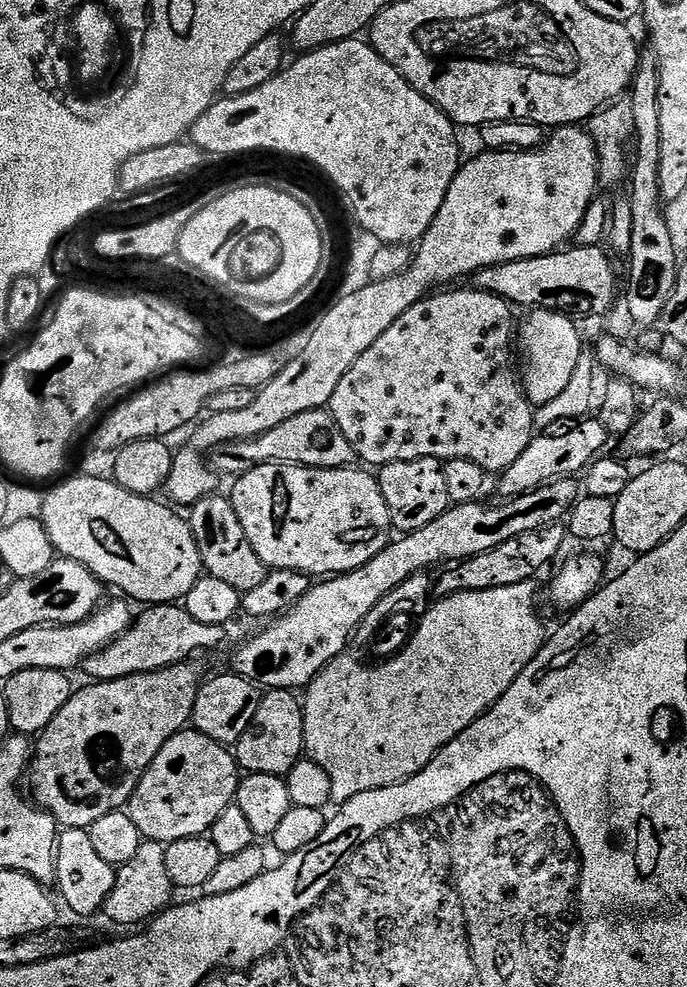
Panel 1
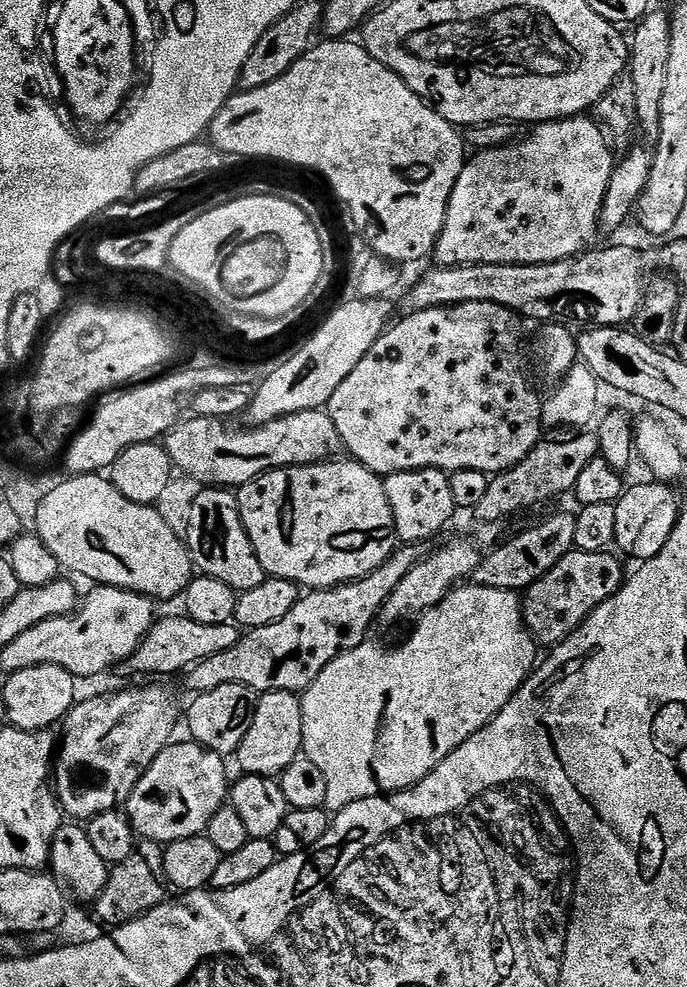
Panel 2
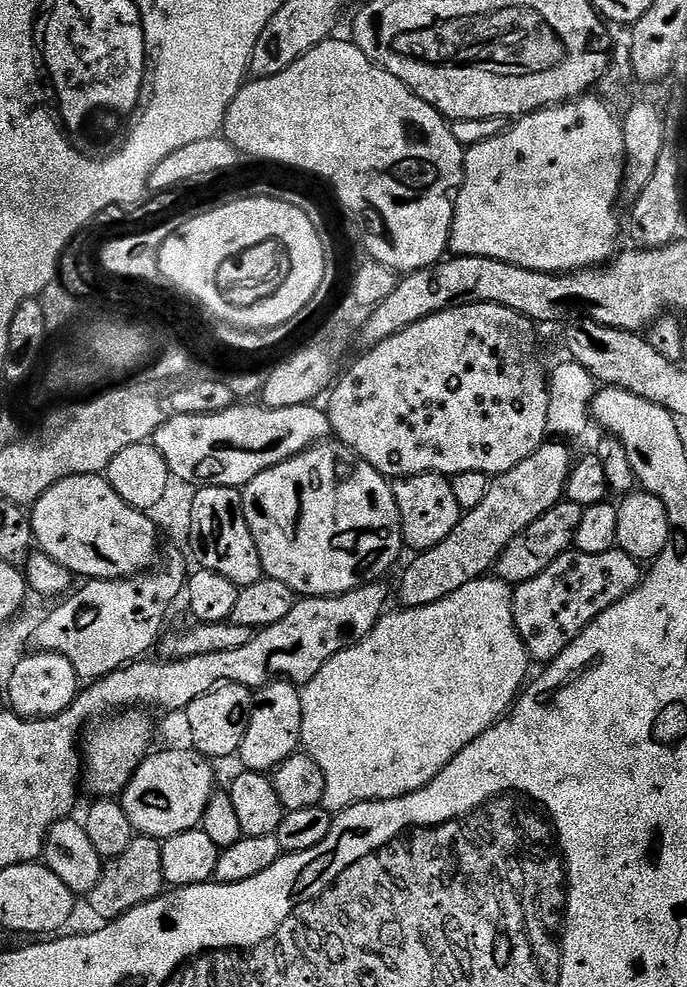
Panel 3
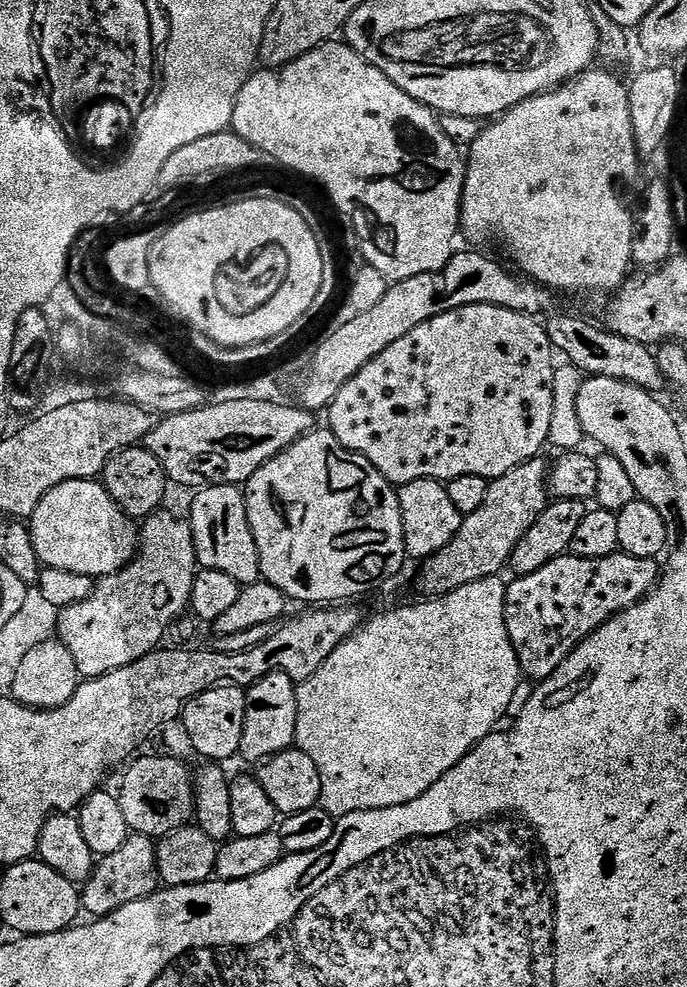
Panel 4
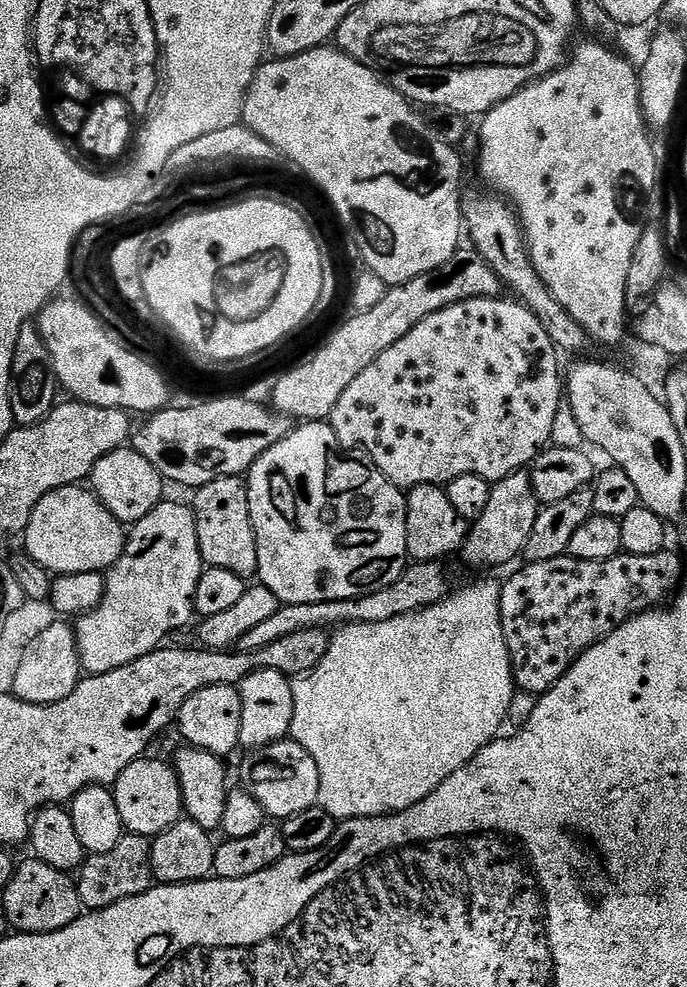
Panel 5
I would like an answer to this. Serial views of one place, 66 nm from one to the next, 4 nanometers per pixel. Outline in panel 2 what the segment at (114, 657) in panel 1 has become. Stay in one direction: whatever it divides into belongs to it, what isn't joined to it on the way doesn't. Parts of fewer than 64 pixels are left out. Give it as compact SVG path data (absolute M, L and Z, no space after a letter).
M186 614L180 616L161 615L149 628L132 655L123 661L122 668L128 672L137 672L140 678L164 678L175 672L183 673L206 658L214 658L214 654L223 654L230 650L241 638L242 632L235 623L206 626L202 622L194 622Z

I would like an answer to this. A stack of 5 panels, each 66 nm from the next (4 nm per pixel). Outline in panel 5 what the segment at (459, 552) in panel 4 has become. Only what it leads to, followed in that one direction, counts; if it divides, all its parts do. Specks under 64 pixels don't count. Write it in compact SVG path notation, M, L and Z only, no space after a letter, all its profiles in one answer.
M521 470L495 481L482 518L471 521L468 529L462 549L465 562L472 568L496 568L499 564L510 563L515 556L519 557L526 546L526 538L530 538L530 530L534 530L534 522L541 507L527 471Z

